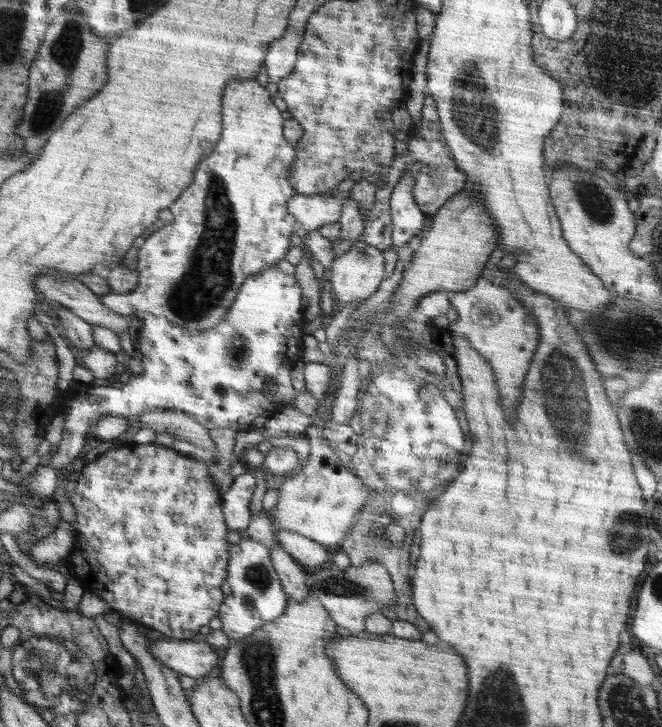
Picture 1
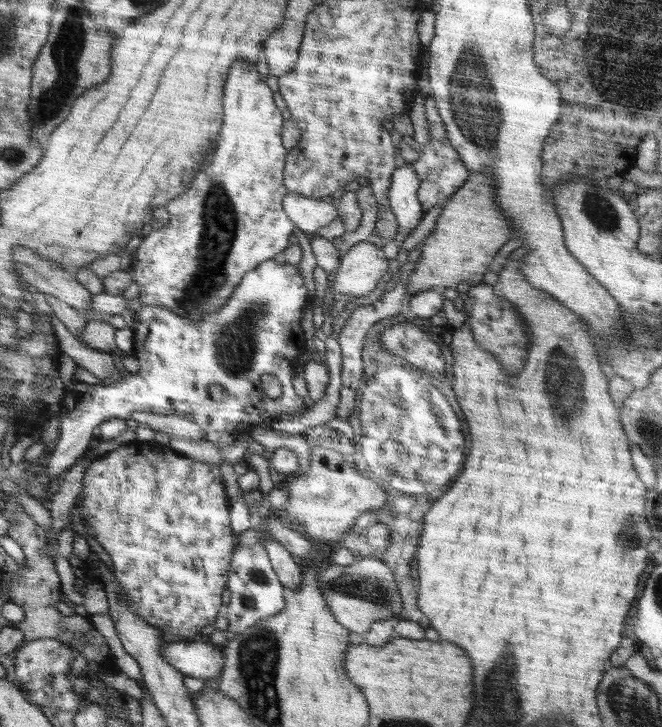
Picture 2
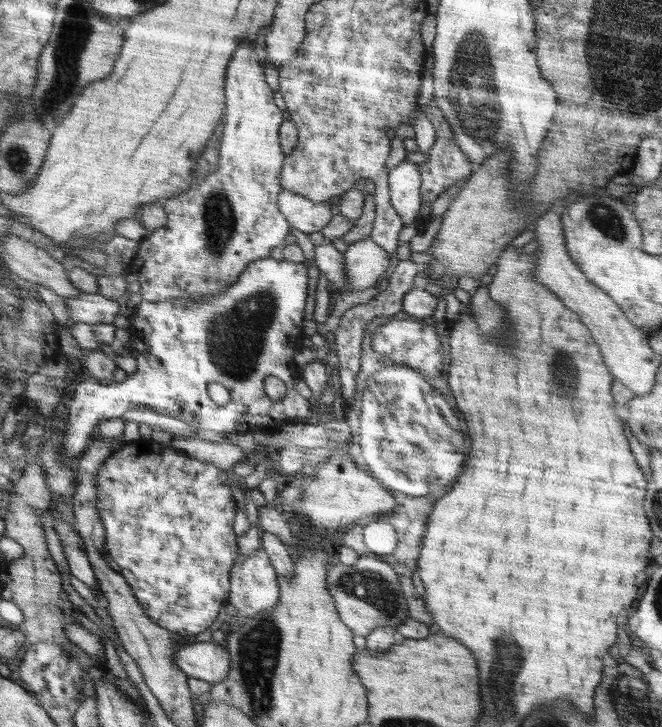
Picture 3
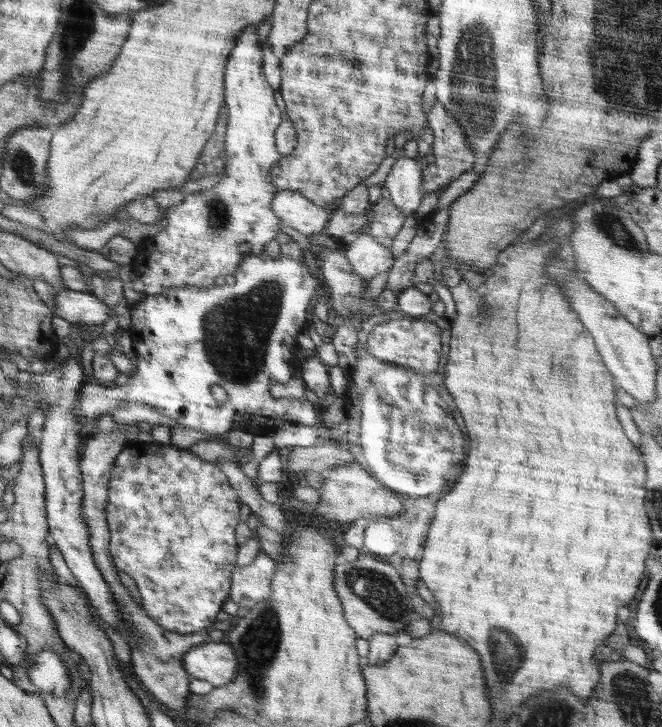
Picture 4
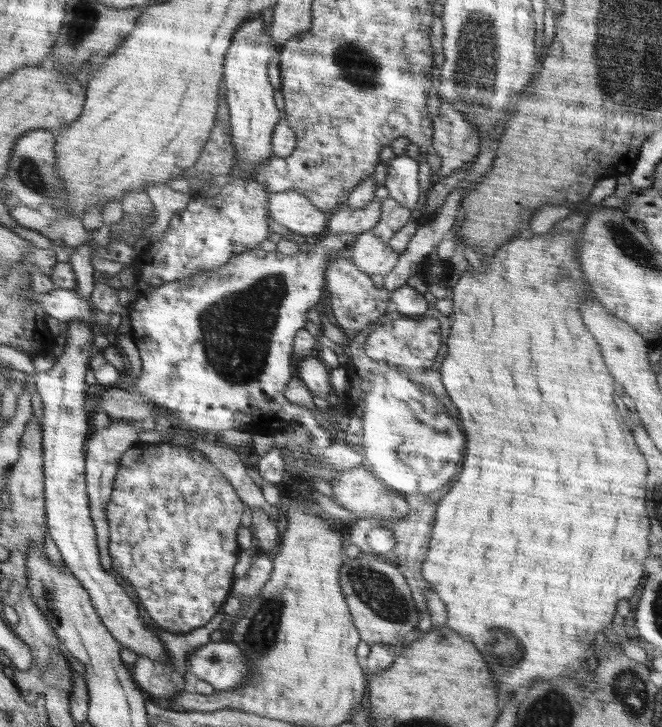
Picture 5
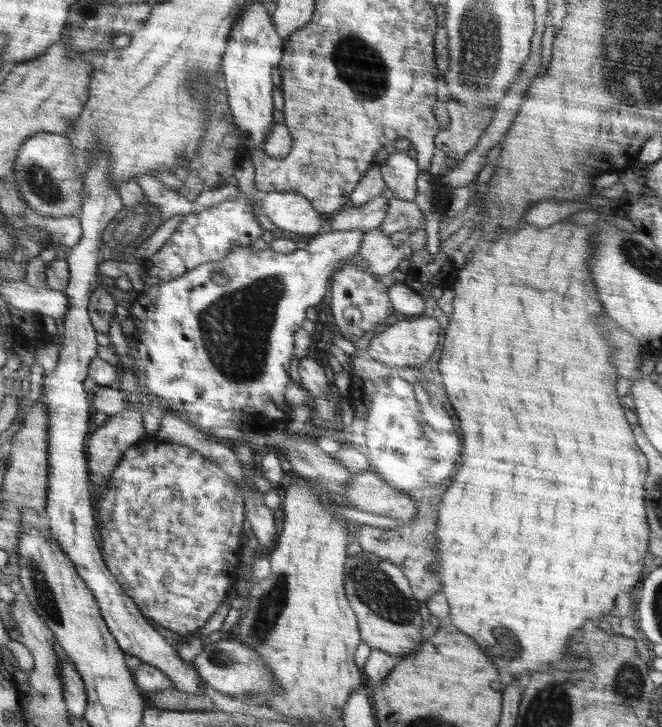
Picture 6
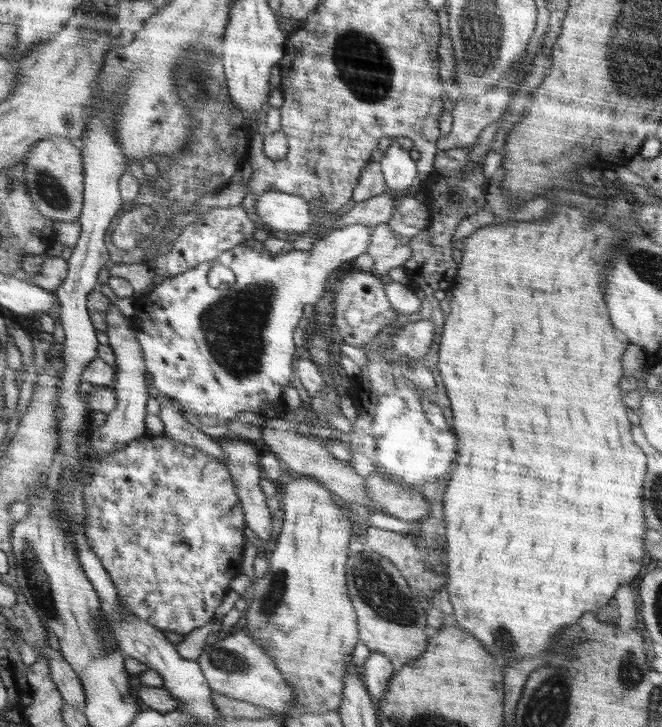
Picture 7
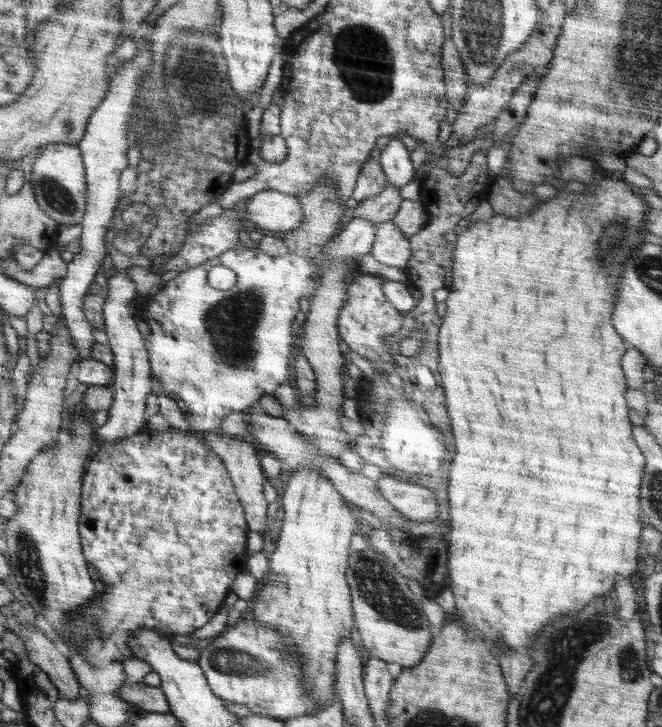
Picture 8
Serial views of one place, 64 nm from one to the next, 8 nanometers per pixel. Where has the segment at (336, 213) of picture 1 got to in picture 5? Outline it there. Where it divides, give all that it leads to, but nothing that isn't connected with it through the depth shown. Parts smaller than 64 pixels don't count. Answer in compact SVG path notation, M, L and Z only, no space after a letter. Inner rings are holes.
M274 192L268 196L268 214L274 222L300 235L322 233L330 213L316 208L302 193Z

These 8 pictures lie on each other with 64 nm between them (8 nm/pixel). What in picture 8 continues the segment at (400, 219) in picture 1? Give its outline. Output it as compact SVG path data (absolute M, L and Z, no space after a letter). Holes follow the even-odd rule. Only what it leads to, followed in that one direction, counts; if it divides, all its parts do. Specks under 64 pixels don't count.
M391 136L386 148L379 154L379 162L388 178L387 182L396 188L416 178L410 153L397 136Z

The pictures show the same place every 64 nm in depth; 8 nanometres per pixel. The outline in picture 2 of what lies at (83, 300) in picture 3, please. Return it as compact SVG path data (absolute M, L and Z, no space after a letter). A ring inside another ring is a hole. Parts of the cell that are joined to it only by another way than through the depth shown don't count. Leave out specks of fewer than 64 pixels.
M242 64L232 66L222 100L224 120L212 160L197 172L189 190L165 205L170 214L168 225L154 227L134 252L134 281L139 286L138 297L130 300L106 292L94 294L90 312L86 314L87 320L106 322L114 313L130 317L135 307L162 306L182 320L196 325L204 314L212 314L222 308L246 272L266 260L273 260L290 244L295 226L282 208L282 198L289 193L284 186L283 173L289 152L281 137L286 113L276 107L273 92L258 72L244 68Z

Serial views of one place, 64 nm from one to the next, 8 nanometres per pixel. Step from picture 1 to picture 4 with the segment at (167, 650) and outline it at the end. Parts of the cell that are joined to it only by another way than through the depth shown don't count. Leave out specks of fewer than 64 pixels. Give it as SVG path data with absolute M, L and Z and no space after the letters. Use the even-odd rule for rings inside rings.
M200 643L183 653L182 664L187 674L210 682L214 687L230 683L236 673L236 656L228 643Z

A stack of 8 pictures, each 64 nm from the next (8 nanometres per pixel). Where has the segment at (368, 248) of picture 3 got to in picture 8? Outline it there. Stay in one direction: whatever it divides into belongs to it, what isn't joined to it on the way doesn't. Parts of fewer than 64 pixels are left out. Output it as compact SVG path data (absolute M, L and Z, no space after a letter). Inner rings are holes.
M390 220L378 224L374 244L369 253L384 266L403 269L411 257L411 244Z

